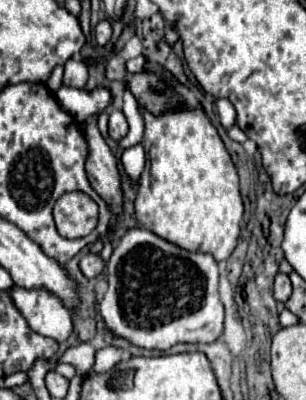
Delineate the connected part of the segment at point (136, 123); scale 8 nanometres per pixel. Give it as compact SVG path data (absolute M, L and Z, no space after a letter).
M125 89L125 93L123 93L123 115L127 117L129 133L119 141L119 147L127 149L143 139L143 117L139 111L139 103L129 89Z

